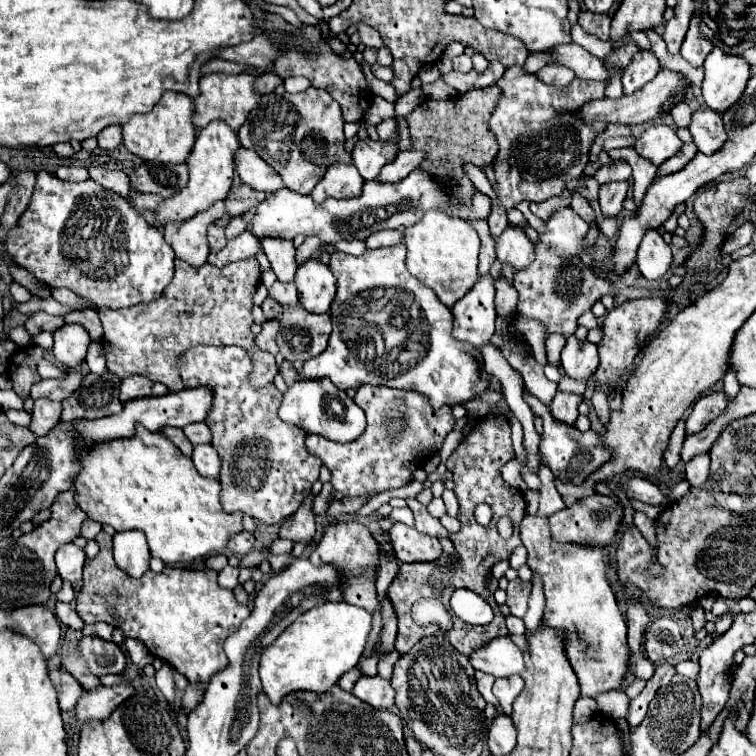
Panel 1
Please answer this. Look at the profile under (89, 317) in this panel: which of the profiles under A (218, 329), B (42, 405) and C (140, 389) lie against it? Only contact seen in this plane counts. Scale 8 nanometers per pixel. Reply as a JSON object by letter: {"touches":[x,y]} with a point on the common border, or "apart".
{"A":{"touches":[100,323]},"B":"apart","C":"apart"}

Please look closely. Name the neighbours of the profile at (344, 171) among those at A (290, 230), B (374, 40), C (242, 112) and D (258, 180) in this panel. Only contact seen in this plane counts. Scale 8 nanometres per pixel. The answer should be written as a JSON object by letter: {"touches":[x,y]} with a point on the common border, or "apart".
{"A":{"touches":[337,198]},"B":"apart","C":"apart","D":"apart"}

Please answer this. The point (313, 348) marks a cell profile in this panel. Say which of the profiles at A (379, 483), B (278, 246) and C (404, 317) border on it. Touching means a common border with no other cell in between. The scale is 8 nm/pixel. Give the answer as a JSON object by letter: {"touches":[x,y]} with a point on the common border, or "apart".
{"A":"apart","B":"apart","C":{"touches":[327,341]}}

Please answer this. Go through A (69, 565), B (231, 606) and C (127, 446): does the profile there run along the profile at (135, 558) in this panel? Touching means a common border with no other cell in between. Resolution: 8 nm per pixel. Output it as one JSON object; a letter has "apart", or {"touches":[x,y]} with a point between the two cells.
{"A":"apart","B":{"touches":[121,568]},"C":{"touches":[143,534]}}

